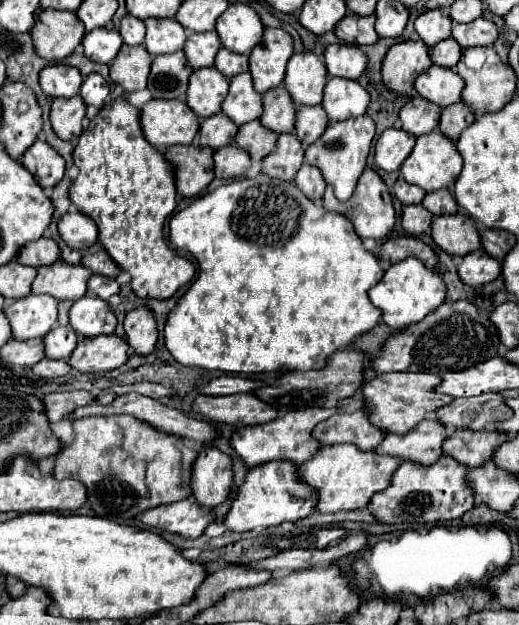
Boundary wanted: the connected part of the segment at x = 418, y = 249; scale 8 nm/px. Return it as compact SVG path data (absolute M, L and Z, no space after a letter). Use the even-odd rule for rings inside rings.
M393 237L393 239L383 241L381 253L379 253L381 261L399 263L399 261L403 261L407 257L421 259L429 269L433 269L437 265L437 261L439 261L435 249L429 247L427 243L423 243L417 237Z

